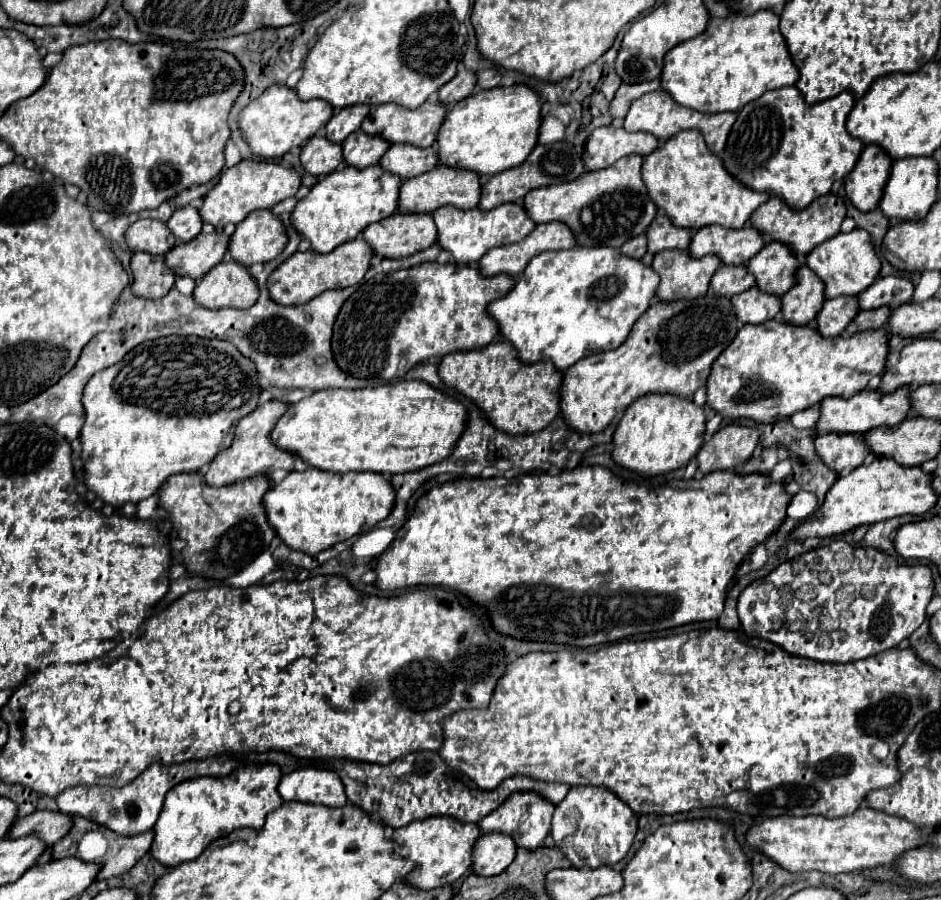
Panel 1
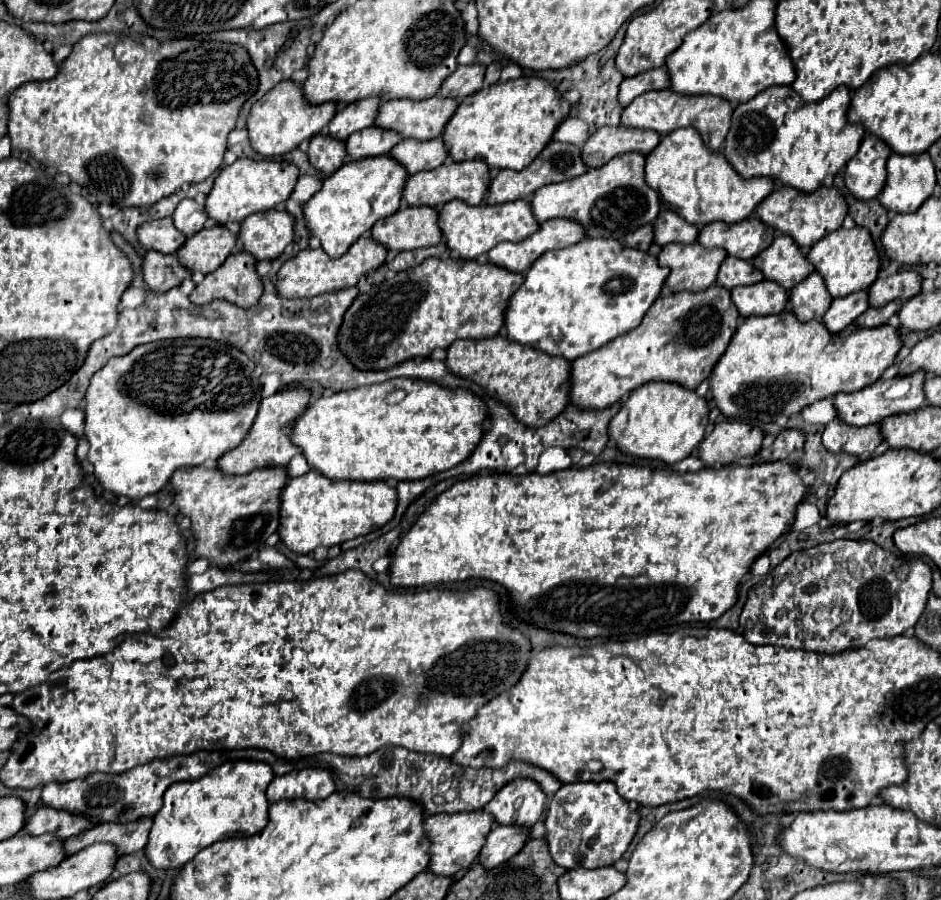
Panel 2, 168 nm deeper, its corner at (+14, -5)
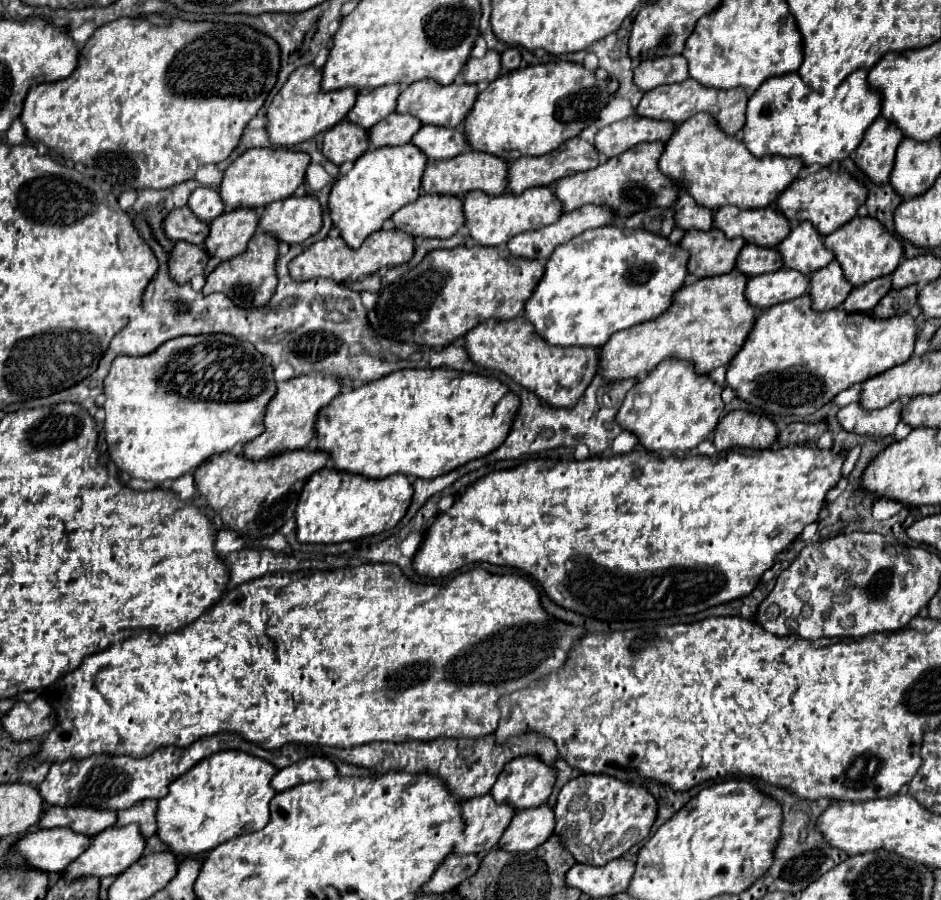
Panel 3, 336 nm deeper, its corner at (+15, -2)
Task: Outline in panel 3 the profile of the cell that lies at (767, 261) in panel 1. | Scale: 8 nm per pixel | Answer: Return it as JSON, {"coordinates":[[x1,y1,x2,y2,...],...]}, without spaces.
{"coordinates":[[800,222,778,246,784,266,802,274,812,274,834,260,834,252,824,246,824,236,808,222]]}

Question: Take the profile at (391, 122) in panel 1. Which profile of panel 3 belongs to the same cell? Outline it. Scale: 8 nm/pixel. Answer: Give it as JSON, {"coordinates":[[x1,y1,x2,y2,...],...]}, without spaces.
{"coordinates":[[422,80,420,84,412,84,412,88,406,88,400,94,396,112,412,114,422,124,436,124,436,126,456,128,466,120,468,112,472,110,472,106,476,102,476,96,478,96,478,86,476,84,466,84,466,82,456,84,454,82,454,84,448,84,448,86,442,86,442,84,432,84,432,80]]}

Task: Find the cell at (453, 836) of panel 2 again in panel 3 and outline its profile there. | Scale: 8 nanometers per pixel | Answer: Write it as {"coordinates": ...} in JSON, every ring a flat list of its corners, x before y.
{"coordinates":[[478,796,476,800,464,802,462,818,466,822,464,840,460,840,454,848,456,854,486,854,490,852,504,828,512,822,516,808,510,804,496,804,492,796]]}

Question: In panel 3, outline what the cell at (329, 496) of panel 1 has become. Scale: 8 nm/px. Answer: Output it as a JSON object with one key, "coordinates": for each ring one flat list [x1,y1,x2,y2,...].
{"coordinates":[[322,468,310,476,296,506,298,540,312,544,336,544,390,530,406,514,412,494,414,488,406,476,364,480,364,476,348,476,348,472,336,472,336,468]]}

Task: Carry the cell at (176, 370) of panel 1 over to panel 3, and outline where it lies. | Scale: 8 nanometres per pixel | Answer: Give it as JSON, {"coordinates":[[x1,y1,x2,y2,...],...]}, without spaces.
{"coordinates":[[202,334,168,340,148,356,118,356,104,380,104,394,104,432,114,464,132,478,166,482,196,470,212,454,234,450,260,436,276,382,272,364,252,344,230,334]]}

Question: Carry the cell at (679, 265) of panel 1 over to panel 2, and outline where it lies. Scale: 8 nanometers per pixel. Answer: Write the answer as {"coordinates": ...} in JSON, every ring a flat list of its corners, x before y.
{"coordinates":[[697,243,665,245,657,257,661,267,669,267,665,287,673,293,679,291,703,291,717,275,721,261,727,257,721,249,703,249]]}

